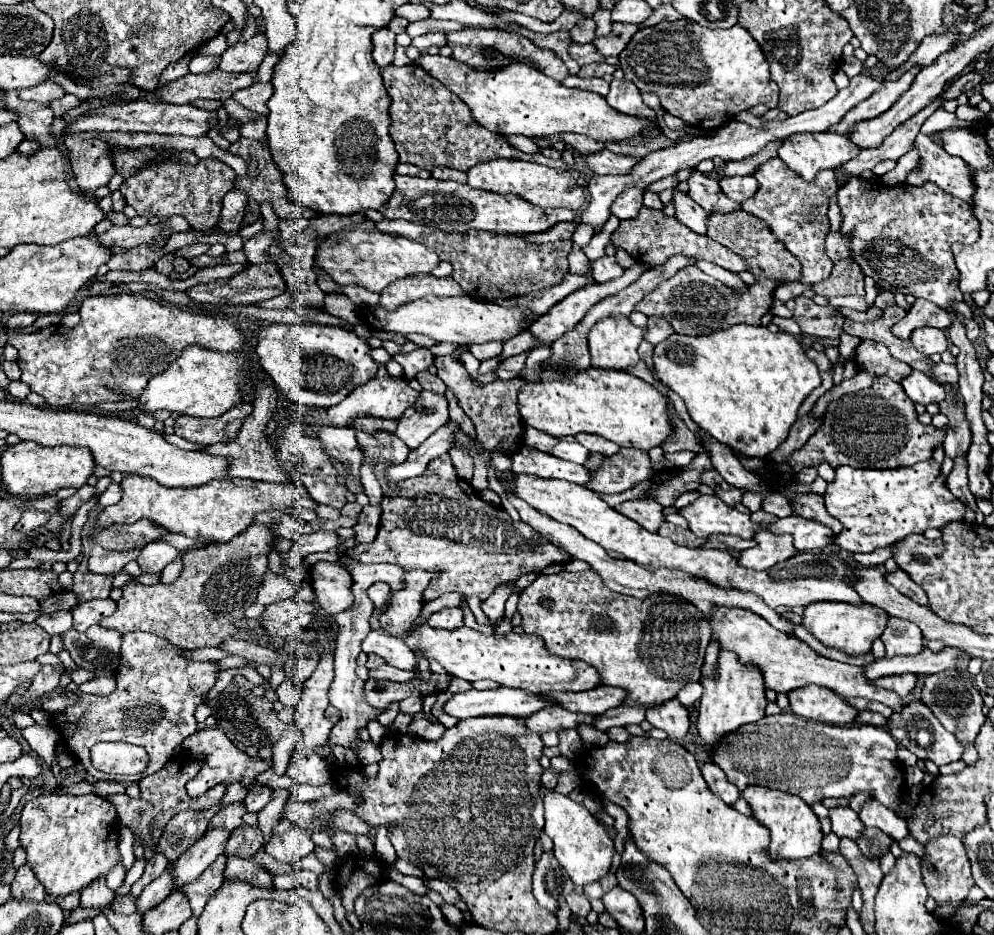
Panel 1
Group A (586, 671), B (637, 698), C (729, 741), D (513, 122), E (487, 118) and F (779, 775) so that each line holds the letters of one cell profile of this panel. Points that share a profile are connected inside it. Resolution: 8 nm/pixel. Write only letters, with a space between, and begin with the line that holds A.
A
B
C F
D E

